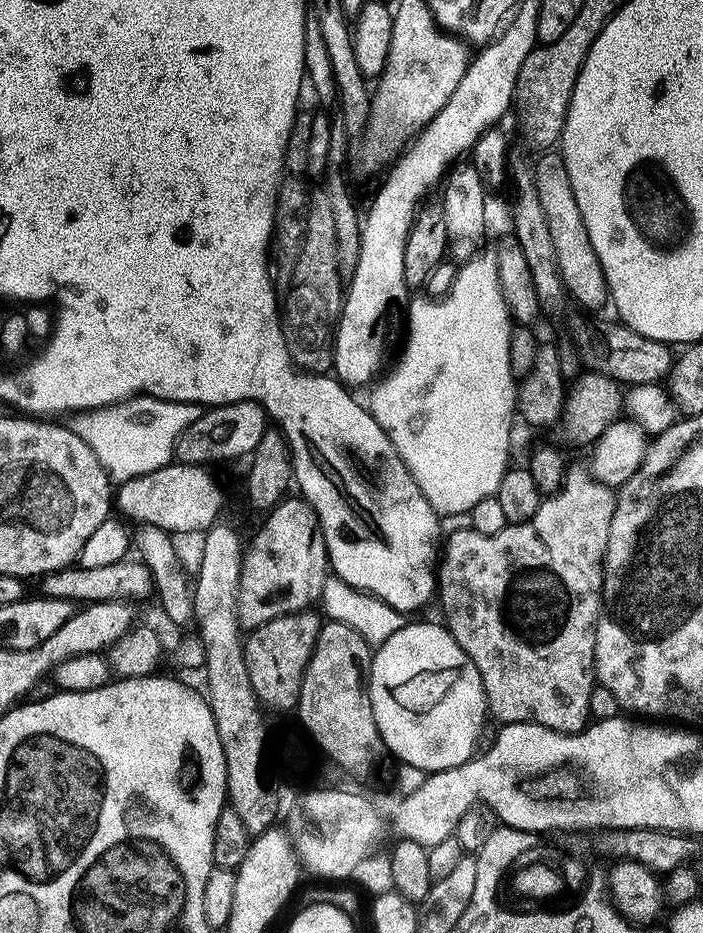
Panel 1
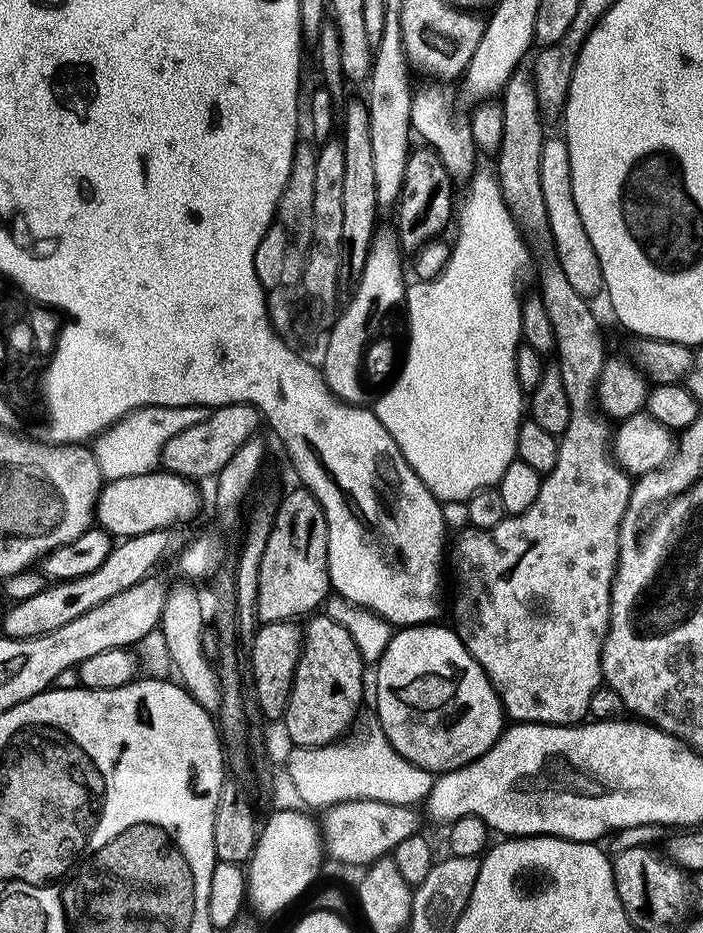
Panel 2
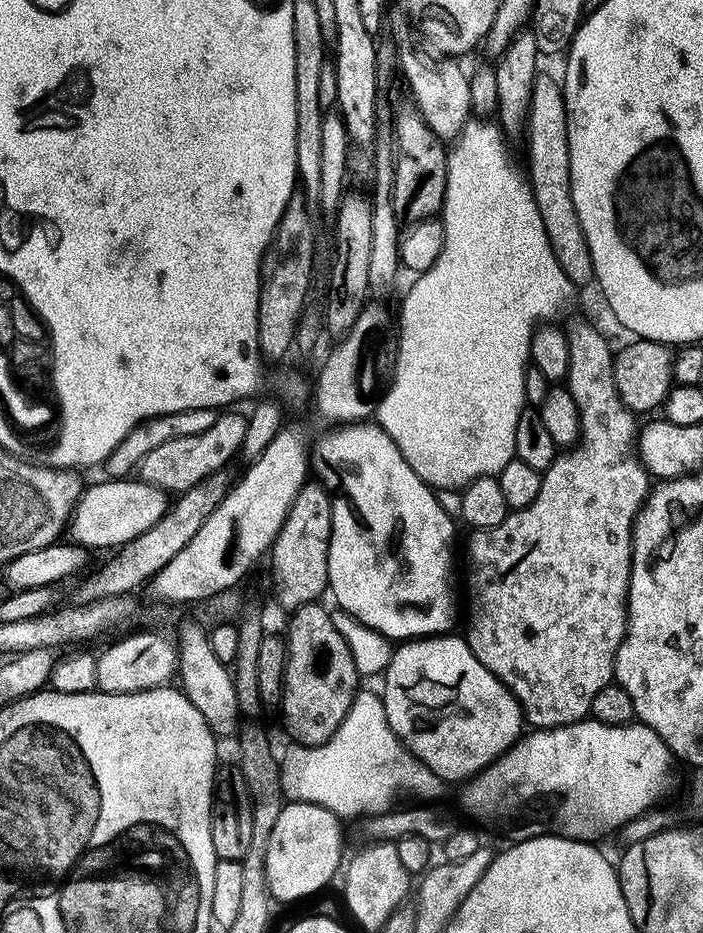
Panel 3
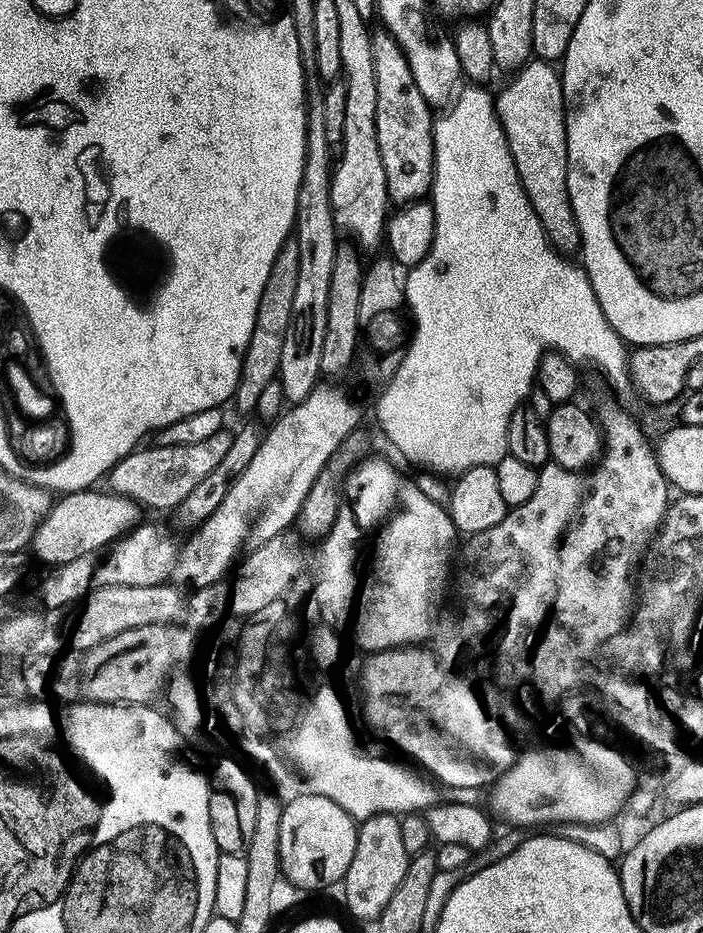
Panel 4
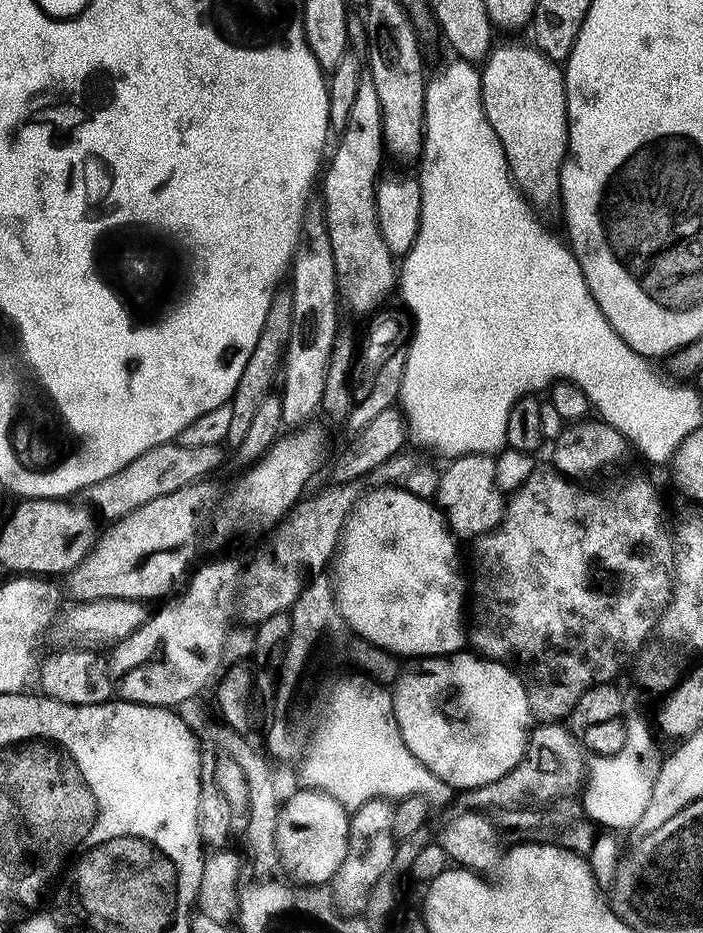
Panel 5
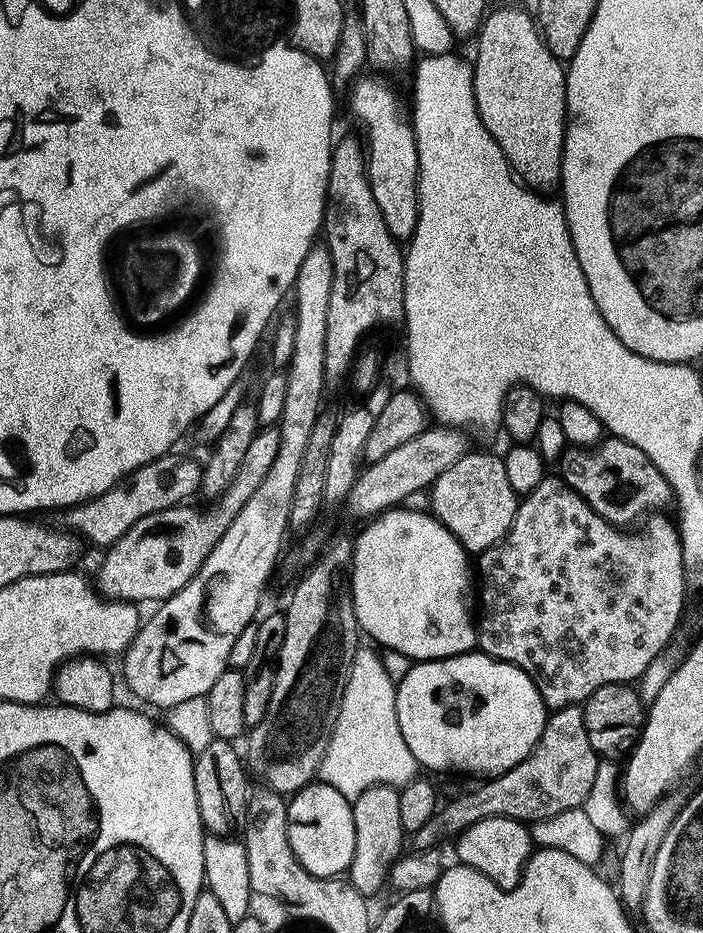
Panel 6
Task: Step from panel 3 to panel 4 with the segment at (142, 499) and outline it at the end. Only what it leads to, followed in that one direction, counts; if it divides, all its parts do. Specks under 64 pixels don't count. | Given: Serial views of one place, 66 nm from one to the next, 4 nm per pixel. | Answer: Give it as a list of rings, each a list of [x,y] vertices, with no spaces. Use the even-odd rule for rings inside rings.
[[[85,490],[61,495],[53,503],[48,517],[38,526],[30,548],[48,566],[74,562],[74,558],[92,556],[116,543],[121,536],[141,523],[141,505],[111,490]]]

